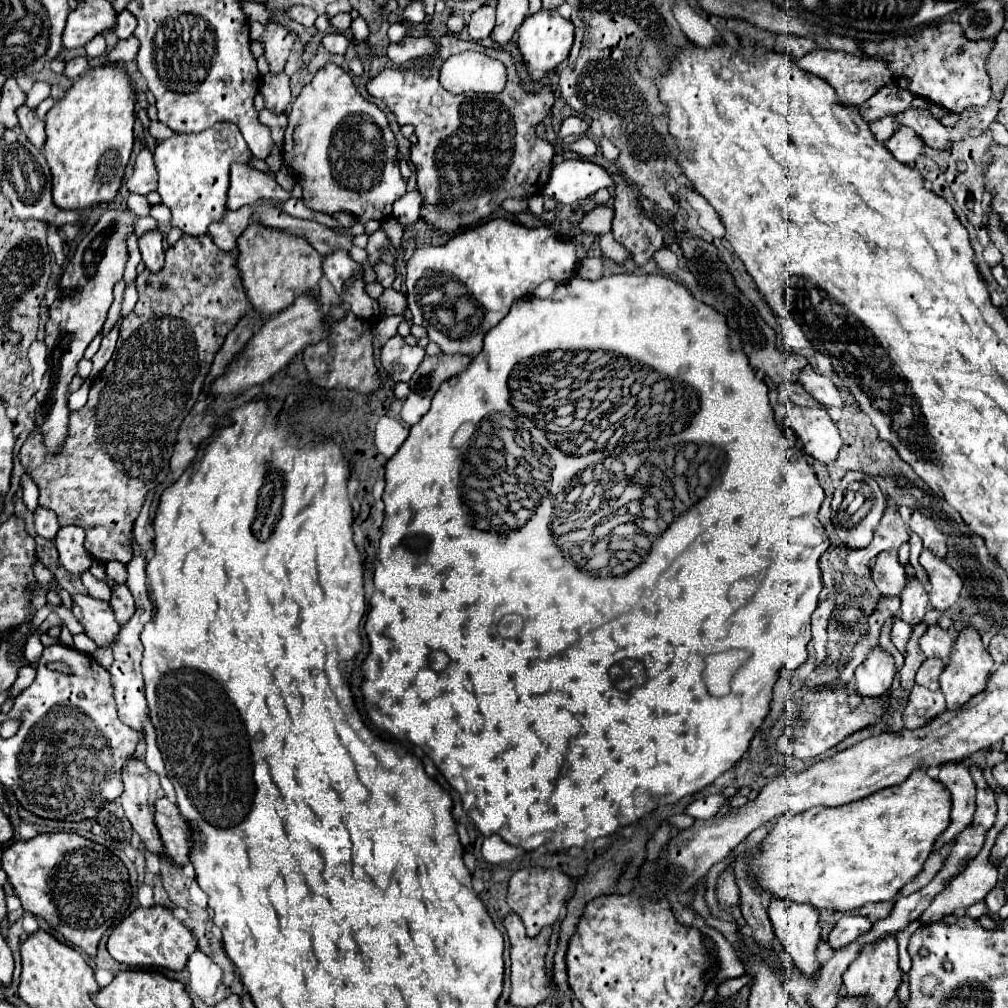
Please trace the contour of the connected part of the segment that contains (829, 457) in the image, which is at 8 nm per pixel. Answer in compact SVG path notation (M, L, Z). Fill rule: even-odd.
M790 406L786 426L794 430L794 434L804 442L804 452L808 456L822 464L830 464L836 460L842 438L826 410Z

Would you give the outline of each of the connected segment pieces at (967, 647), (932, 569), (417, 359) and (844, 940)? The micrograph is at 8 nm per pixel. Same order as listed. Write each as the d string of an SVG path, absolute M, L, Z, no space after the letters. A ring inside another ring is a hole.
M966 628L958 634L954 648L952 648L952 662L948 664L948 668L940 674L940 690L946 696L946 708L948 710L956 710L962 708L970 698L974 698L976 694L980 694L988 682L990 670L992 670L992 656L986 652L986 648L982 646L982 640L978 636L978 632L974 628Z
M930 550L920 554L920 564L928 572L930 578L930 604L934 610L946 612L960 596L962 578L956 570L952 570L942 558L934 556Z
M400 334L392 336L380 354L384 370L394 382L408 382L424 358L424 350L418 346L408 346Z
M854 914L854 916L842 916L836 926L832 928L828 936L828 944L832 950L840 950L842 946L854 942L858 936L868 932L872 928L872 922L866 916Z

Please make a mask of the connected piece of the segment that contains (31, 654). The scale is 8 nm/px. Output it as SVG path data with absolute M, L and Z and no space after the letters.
M36 630L34 634L30 635L25 645L25 657L29 662L37 662L40 659L42 651L44 649L40 636L41 632Z

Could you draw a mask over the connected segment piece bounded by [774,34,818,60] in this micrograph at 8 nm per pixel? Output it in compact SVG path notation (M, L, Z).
M780 34L778 40L776 40L776 46L774 50L786 50L788 54L792 54L792 58L802 58L804 54L816 50L818 44L810 38L798 38L798 36L792 36L792 34Z

